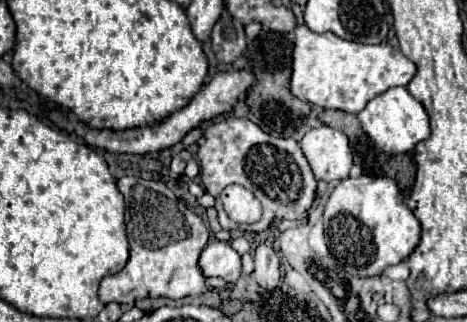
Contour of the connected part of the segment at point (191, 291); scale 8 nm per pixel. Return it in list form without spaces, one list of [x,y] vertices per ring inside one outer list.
[[[123,176],[117,180],[117,186],[125,196],[125,224],[131,256],[121,272],[101,280],[99,300],[103,304],[117,302],[133,306],[143,298],[165,296],[179,300],[207,292],[205,276],[199,268],[199,256],[209,240],[209,228],[205,222],[187,206],[183,206],[175,192],[161,180]]]

